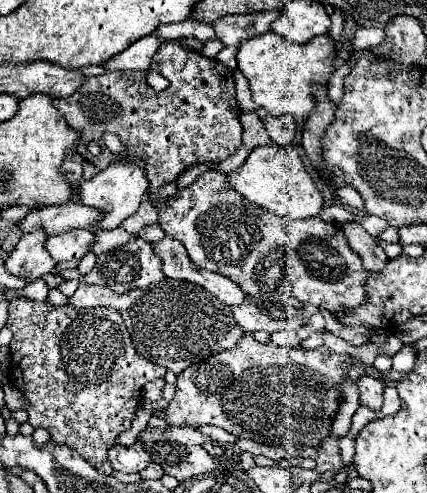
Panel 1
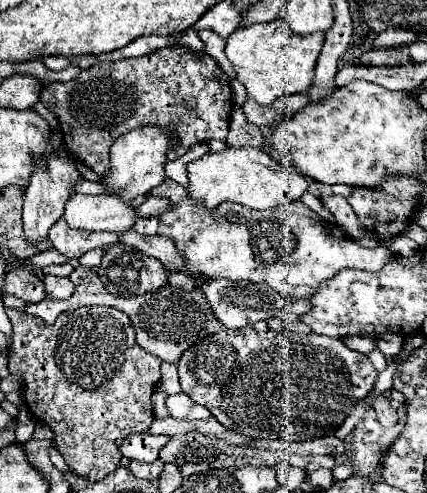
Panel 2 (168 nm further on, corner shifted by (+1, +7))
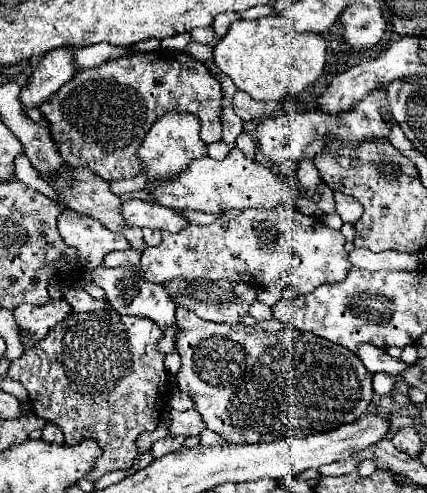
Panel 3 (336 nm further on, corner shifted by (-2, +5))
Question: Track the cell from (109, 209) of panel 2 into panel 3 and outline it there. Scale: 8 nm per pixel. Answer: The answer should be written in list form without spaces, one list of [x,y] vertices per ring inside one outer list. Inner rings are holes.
[[[140,199],[126,201],[122,205],[122,215],[124,215],[126,223],[142,227],[142,229],[150,227],[150,229],[178,233],[188,225],[186,217],[180,215],[178,211],[162,207],[162,205],[156,205],[156,203],[140,201]]]

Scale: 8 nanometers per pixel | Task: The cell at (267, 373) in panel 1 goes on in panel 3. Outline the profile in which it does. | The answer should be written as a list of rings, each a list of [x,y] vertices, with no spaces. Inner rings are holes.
[[[184,307],[176,309],[176,319],[178,319],[176,347],[178,347],[178,353],[182,357],[182,367],[180,367],[178,377],[176,377],[178,387],[186,395],[190,395],[190,399],[194,401],[194,409],[202,415],[206,429],[218,433],[220,437],[228,439],[230,443],[258,443],[258,439],[284,439],[286,435],[314,435],[314,431],[330,431],[330,427],[340,427],[342,423],[350,423],[354,419],[360,419],[366,413],[367,405],[374,395],[373,374],[366,371],[364,363],[352,351],[346,351],[344,347],[338,347],[336,343],[330,343],[326,339],[318,339],[316,335],[296,331],[296,329],[282,329],[282,331],[272,333],[272,331],[264,331],[258,325],[248,327],[244,323],[234,323],[234,325],[208,323],[208,321],[202,321],[192,311],[186,311]]]

